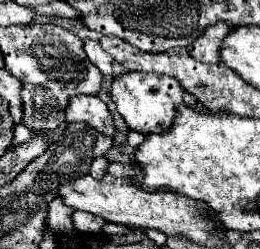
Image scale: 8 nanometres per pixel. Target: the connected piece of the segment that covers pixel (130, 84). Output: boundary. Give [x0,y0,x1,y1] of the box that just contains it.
[109,72,203,134]

